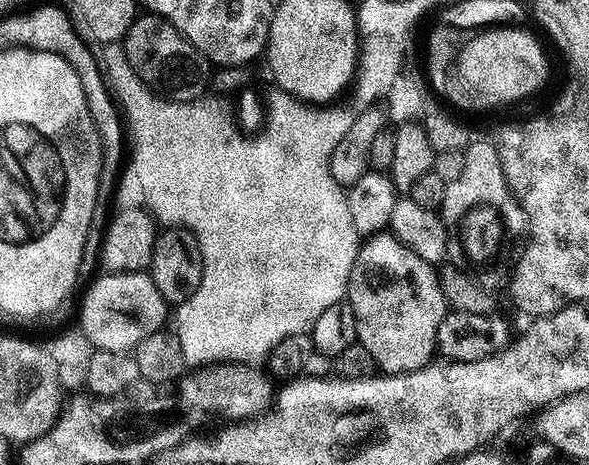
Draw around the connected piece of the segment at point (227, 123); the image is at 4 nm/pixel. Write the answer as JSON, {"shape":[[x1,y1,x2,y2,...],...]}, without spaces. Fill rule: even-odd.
{"shape":[[92,42,89,43,92,56,96,56,96,64,100,68,100,76,104,76,106,90,114,98,118,113,124,119,124,133,128,139,128,162,134,165,134,174,138,177,138,186,142,189,141,201,152,211,159,223,169,224,174,228,190,230,196,236,202,253,202,279,200,288,192,292,184,301,177,303,178,327,176,333,180,340,180,348,184,351,187,367,197,368,219,362,245,362,247,364,262,364,269,359,272,348,280,344,280,340,288,340,288,336,305,334,313,328,316,320,332,304,343,301,347,297,352,276,352,264,358,255,360,235,352,222,348,208,347,191,335,182,330,171,332,152,336,152,336,144,344,140,344,132,352,124,354,114,346,111,339,104,327,108,322,104,311,104,293,98,291,94,277,88,271,89,271,94,264,98,264,127,266,134,258,134,255,138,245,138,241,134,236,121,236,110,230,106,225,97,203,96,193,98,190,102,173,102,171,98,163,98,157,90,151,88,144,79,132,68,126,55,126,47,122,42]]}

